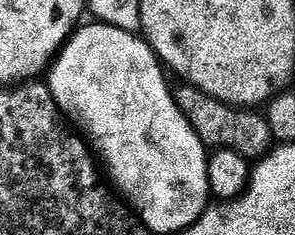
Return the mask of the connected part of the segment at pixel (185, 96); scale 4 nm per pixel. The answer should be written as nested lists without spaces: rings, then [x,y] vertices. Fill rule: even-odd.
[[[187,84],[181,87],[181,90],[177,89],[174,94],[176,105],[188,118],[188,123],[192,125],[205,148],[238,152],[238,156],[249,160],[259,160],[273,149],[270,124],[263,113],[252,108],[228,106],[225,102],[214,100],[206,92]]]

